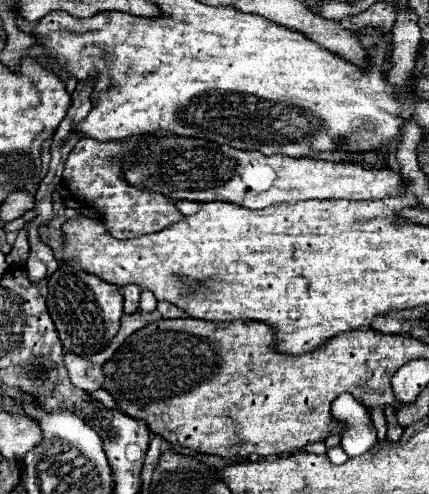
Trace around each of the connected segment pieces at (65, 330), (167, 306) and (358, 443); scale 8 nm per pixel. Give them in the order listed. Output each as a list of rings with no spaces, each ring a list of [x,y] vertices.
[[[80,268],[66,274],[52,274],[52,278],[48,280],[46,304],[62,344],[70,352],[80,356],[104,350],[120,328],[122,294],[118,286],[108,286],[108,282],[100,282],[94,274],[84,274],[84,270]]]
[[[159,301],[157,304],[157,310],[161,313],[165,319],[187,318],[188,315],[184,310],[176,307],[175,305],[167,301]]]
[[[340,394],[334,402],[338,410],[334,416],[348,422],[348,428],[342,432],[342,448],[348,456],[360,456],[376,444],[376,428],[372,426],[370,414],[362,404],[358,404],[350,394]]]

